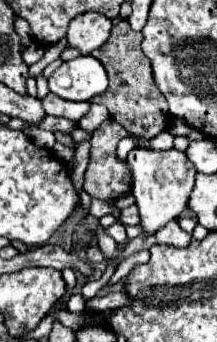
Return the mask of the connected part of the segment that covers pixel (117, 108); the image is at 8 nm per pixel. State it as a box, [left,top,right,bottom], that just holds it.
[91,21,171,139]

